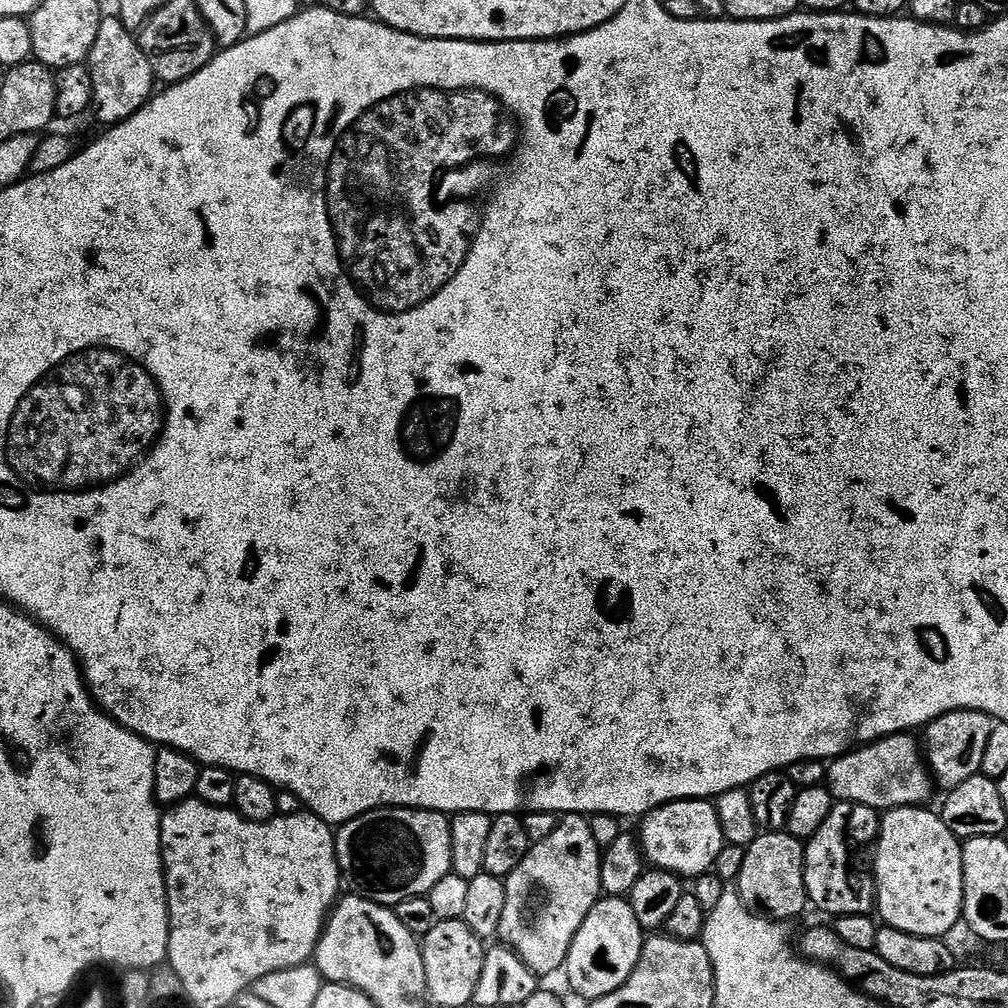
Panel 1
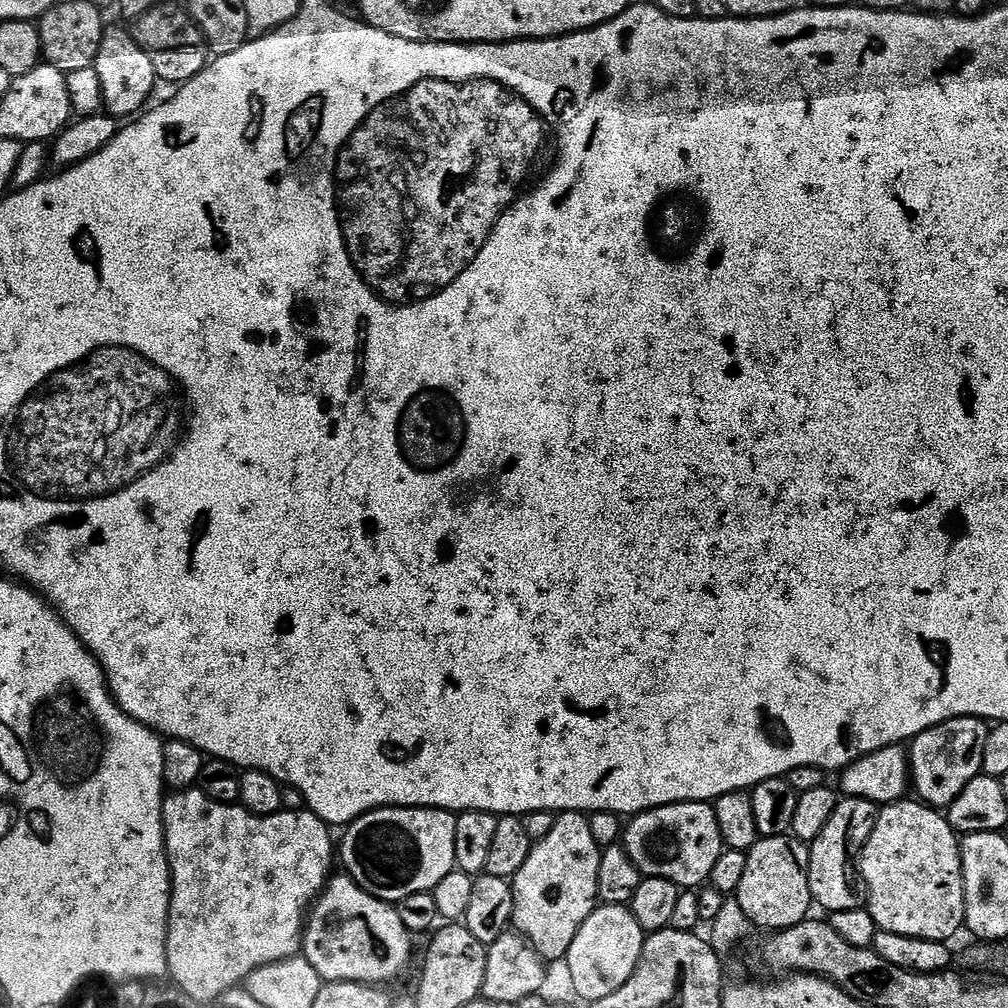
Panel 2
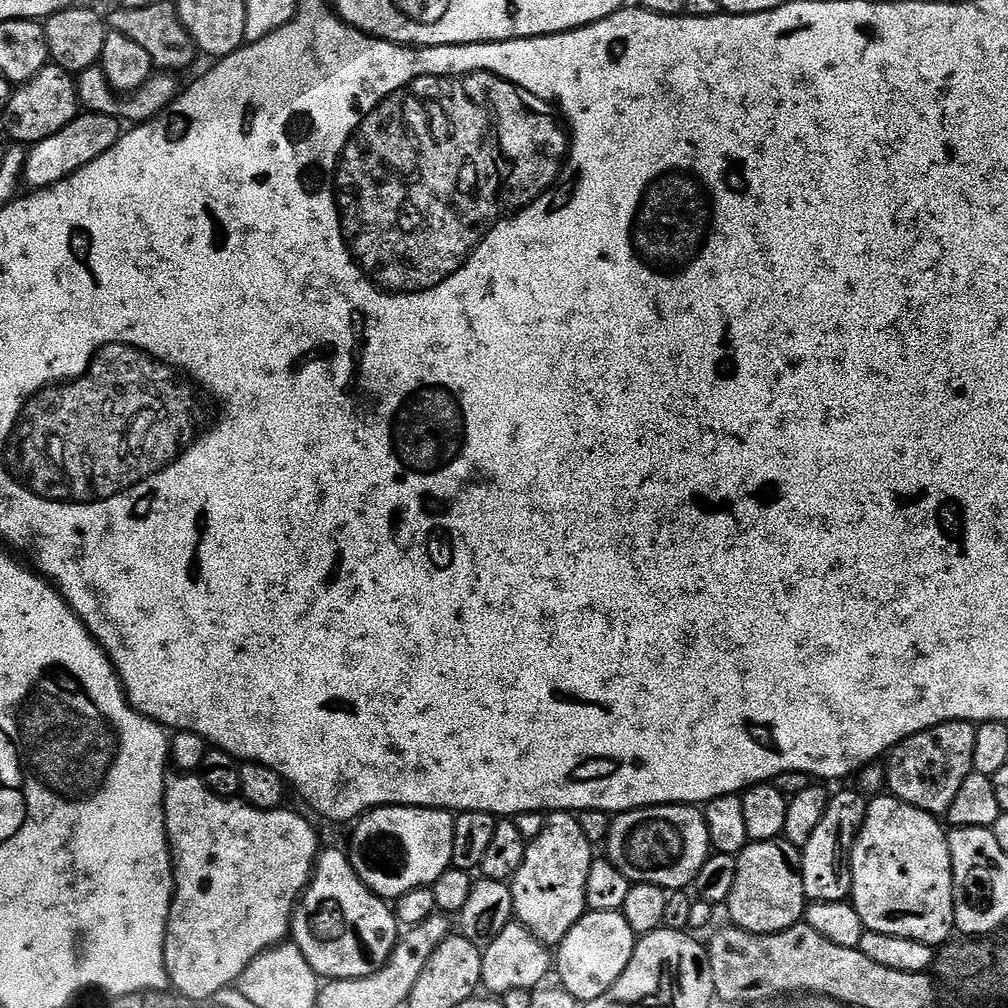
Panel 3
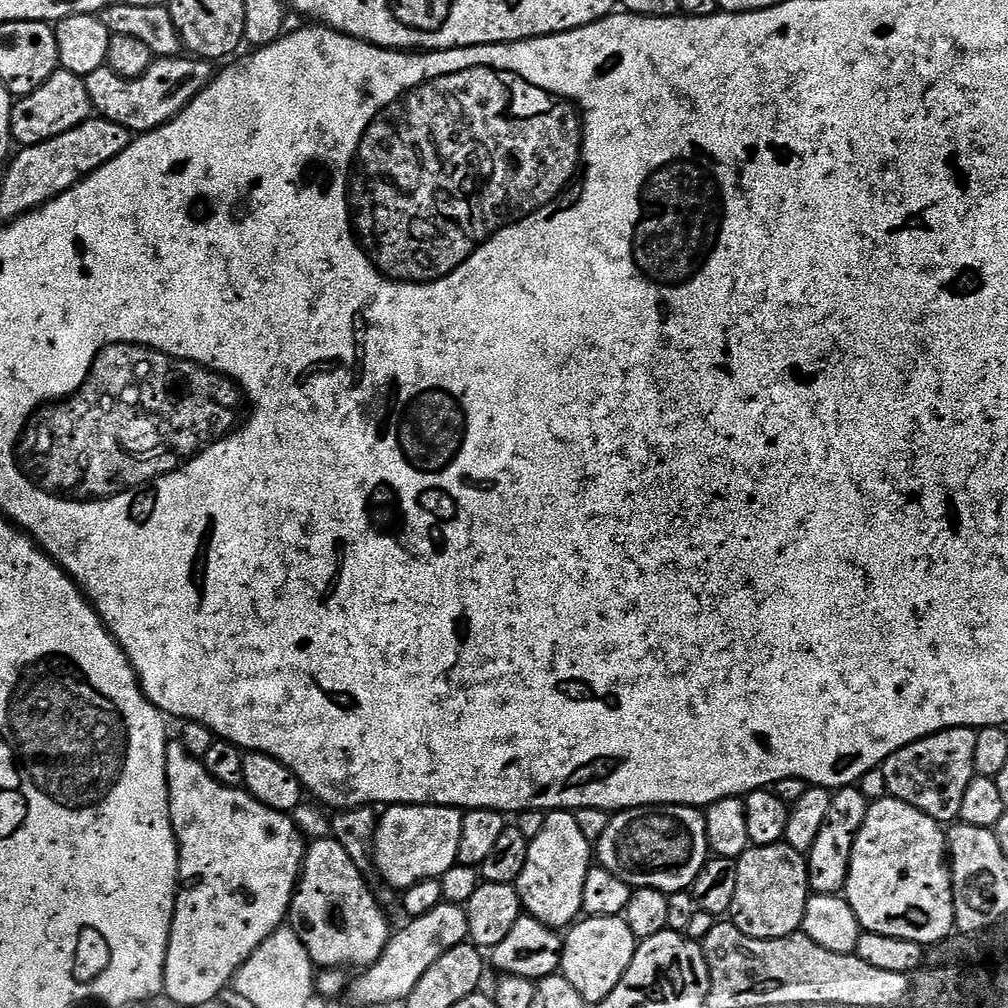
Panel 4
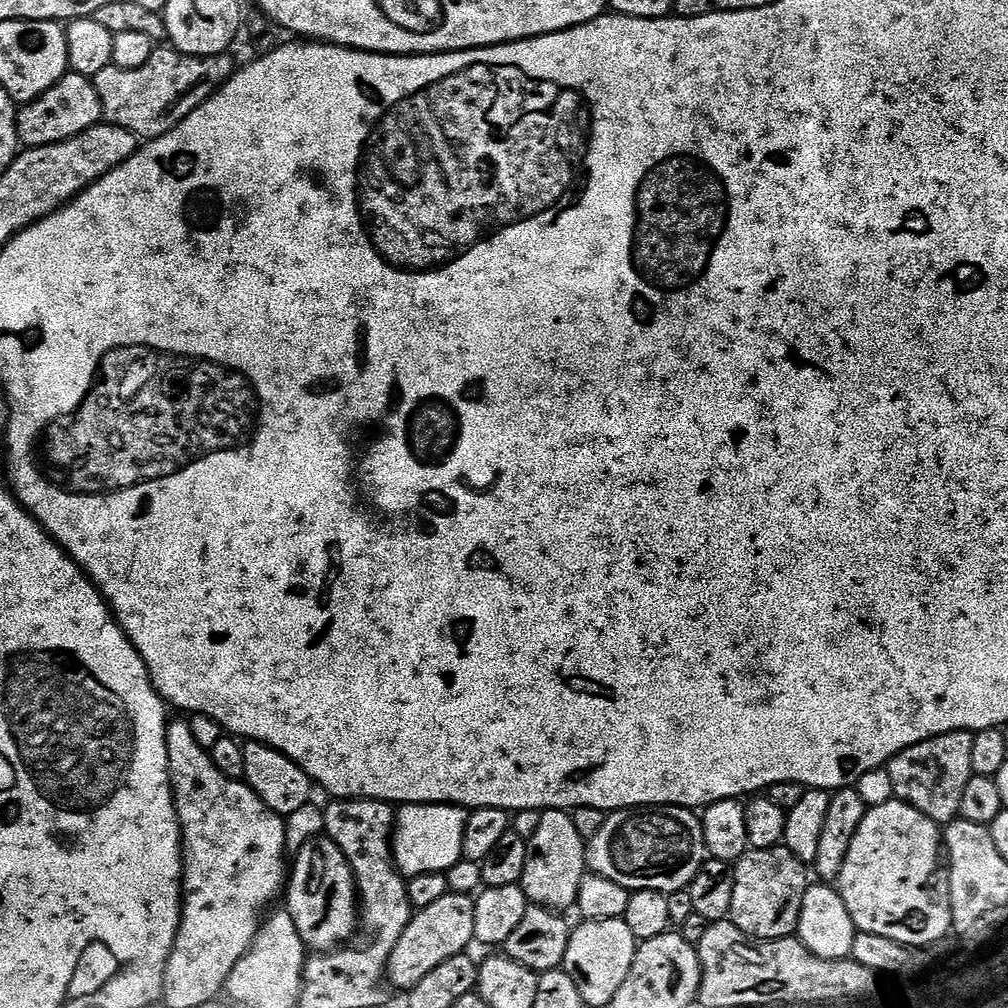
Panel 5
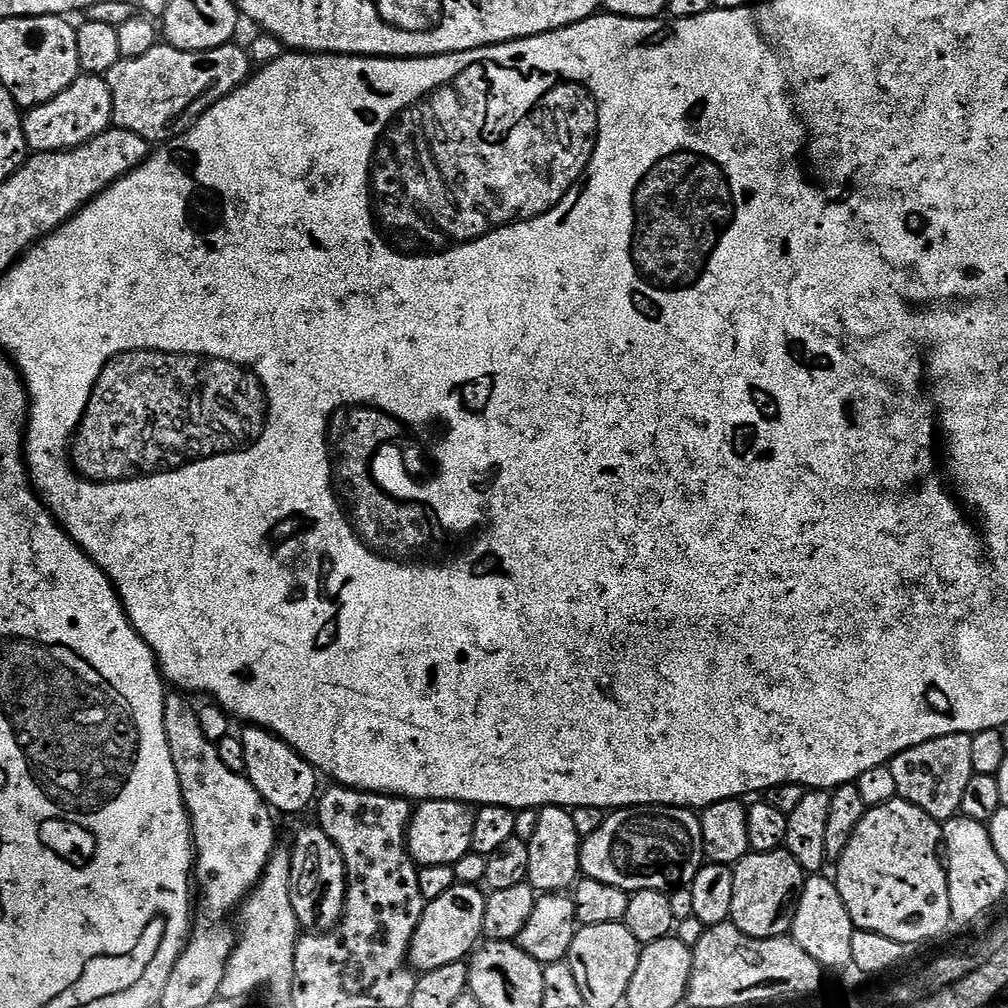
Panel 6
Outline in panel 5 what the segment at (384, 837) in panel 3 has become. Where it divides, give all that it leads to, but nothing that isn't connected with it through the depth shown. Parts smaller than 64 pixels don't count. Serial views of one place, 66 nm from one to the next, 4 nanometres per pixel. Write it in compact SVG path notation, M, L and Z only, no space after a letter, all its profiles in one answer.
M405 804L396 813L396 827L392 829L392 857L396 868L405 878L411 878L418 874L434 874L435 872L447 873L462 859L462 834L466 834L466 818L468 812L454 804Z

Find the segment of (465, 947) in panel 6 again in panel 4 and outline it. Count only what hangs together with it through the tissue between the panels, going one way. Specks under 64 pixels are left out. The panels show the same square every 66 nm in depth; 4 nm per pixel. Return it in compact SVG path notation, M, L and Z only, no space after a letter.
M442 903L434 906L434 910L421 916L413 916L407 921L405 928L396 928L388 939L386 950L378 962L363 969L360 977L353 979L346 989L356 1004L396 1004L407 1001L409 994L418 986L422 974L446 954L446 950L454 950L454 946L465 943L468 935L468 910L463 904Z

